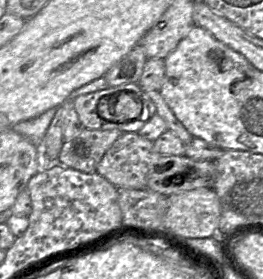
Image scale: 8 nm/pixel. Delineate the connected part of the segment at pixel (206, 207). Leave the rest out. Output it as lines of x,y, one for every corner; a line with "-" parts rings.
197,188
167,197
163,229
179,238
206,238
218,233
220,200
213,188

